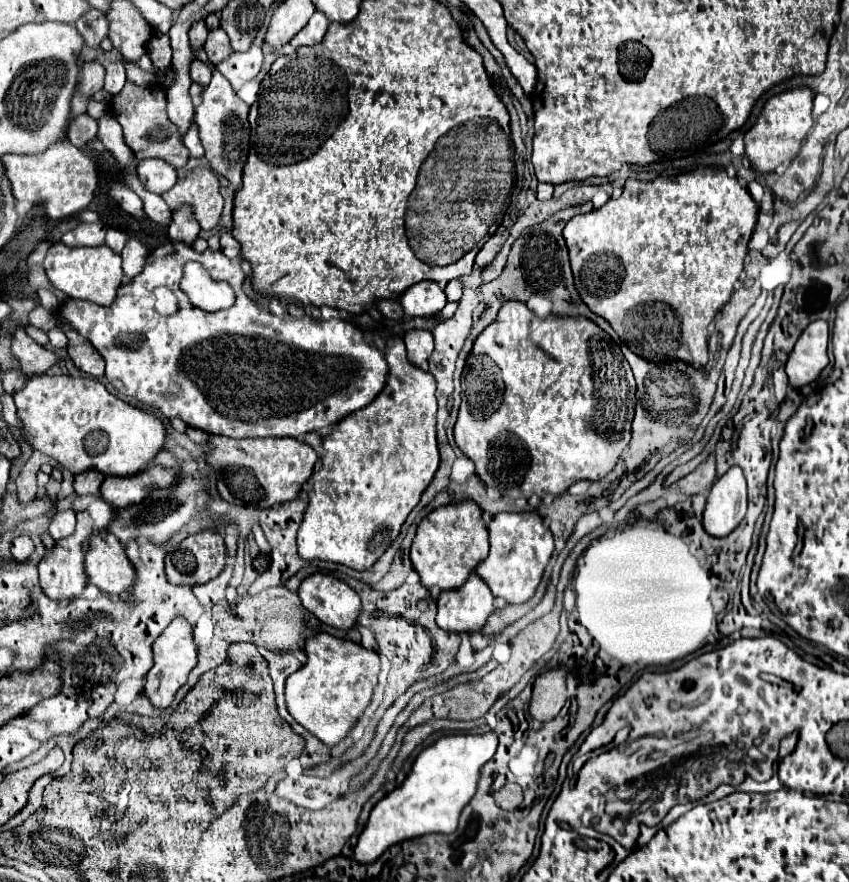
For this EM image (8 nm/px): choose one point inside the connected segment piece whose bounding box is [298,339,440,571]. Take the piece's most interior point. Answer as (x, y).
(379, 459)

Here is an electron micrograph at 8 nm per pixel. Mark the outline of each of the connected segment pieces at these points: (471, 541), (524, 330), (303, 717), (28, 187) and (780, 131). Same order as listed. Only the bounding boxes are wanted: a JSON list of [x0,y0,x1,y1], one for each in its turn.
[[410,501,488,591],[454,301,636,501],[286,633,380,745],[2,141,98,221],[744,87,814,175]]

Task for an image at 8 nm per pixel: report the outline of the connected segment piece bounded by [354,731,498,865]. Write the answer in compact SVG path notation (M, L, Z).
M494 731L482 735L448 735L420 751L410 775L400 787L374 805L368 825L358 837L354 859L362 865L374 863L388 847L428 833L454 833L458 817L474 797L480 769L496 753L498 737Z

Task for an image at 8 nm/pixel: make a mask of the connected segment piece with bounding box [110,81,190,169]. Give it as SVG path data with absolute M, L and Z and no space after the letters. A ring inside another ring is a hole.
M126 81L124 89L112 97L110 101L110 111L118 119L118 123L124 129L124 141L132 149L132 153L138 159L148 159L148 157L160 157L174 165L176 169L184 167L186 161L190 159L190 153L186 153L186 147L182 143L182 137L178 137L178 131L170 123L166 115L166 91L164 87L138 87L132 81Z

